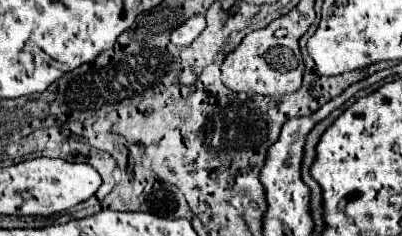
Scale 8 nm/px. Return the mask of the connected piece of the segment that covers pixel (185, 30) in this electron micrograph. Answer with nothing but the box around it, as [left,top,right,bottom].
[172,16,206,46]

